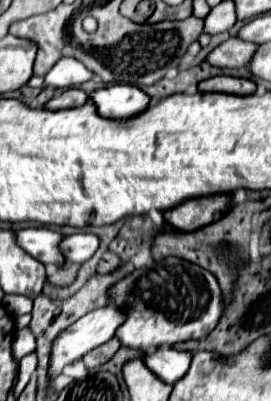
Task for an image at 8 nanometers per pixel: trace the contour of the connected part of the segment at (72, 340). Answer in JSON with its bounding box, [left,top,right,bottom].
[49,305,125,377]

